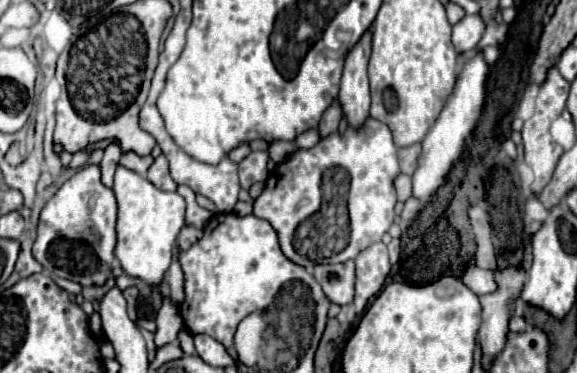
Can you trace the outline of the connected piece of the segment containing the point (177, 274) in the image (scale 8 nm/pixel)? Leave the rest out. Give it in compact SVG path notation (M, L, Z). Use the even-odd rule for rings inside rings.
M174 248L174 256L172 256L172 264L170 270L166 272L166 280L170 286L170 296L174 304L180 304L184 298L184 274L182 268L178 266L178 248Z

